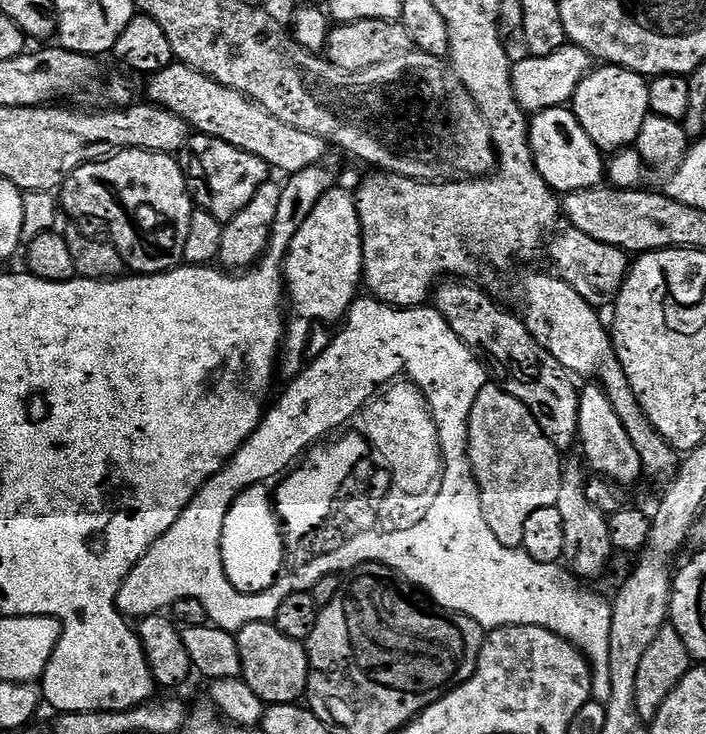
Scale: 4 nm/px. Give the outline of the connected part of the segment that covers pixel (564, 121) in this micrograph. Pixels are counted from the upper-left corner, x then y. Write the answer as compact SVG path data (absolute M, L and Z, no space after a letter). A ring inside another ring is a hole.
M571 107L547 108L535 113L528 126L528 145L532 148L532 160L538 174L542 174L548 187L557 194L598 188L605 183L605 153L592 141L590 134L582 130Z

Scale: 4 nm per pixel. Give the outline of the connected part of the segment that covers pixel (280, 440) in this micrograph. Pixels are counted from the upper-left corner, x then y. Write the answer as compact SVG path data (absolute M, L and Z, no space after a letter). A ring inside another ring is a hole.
M357 298L352 301L352 307L346 313L348 321L345 322L344 329L329 342L328 349L312 365L309 363L299 373L301 376L285 390L284 397L265 411L264 418L252 437L232 455L232 459L224 465L221 472L214 474L214 478L210 478L200 487L200 493L188 503L186 510L182 510L178 522L174 522L174 526L170 526L170 530L166 530L162 538L153 542L146 555L130 570L116 596L116 611L122 613L125 618L143 618L171 609L172 604L178 602L178 598L198 598L198 602L206 606L208 619L215 627L235 634L259 620L271 621L278 606L282 606L282 598L290 598L290 594L295 592L311 590L323 576L344 574L361 566L380 565L392 569L412 587L420 589L433 604L446 609L447 612L462 614L478 622L485 630L510 626L538 626L570 641L592 666L592 699L602 705L608 704L611 603L592 592L580 592L581 585L577 577L573 576L567 567L534 562L534 558L530 558L530 554L526 554L523 547L502 546L502 542L498 542L498 538L494 538L493 532L490 531L486 514L482 514L482 498L468 462L468 422L470 410L478 394L484 385L489 383L488 373L476 361L473 352L458 338L458 334L450 330L446 318L442 318L436 307L394 308L378 299L367 299ZM400 377L415 384L429 402L428 409L436 424L437 434L440 440L444 440L444 456L448 456L448 480L444 480L444 492L440 492L436 508L428 512L428 520L424 520L420 528L404 526L400 536L366 534L361 540L352 540L352 544L348 544L348 552L336 552L336 556L328 556L328 560L316 560L312 568L304 568L300 576L284 580L284 584L280 584L276 592L268 592L268 596L260 596L260 600L252 600L248 594L233 588L226 576L226 570L220 568L220 548L216 548L216 540L220 540L220 516L224 516L228 500L232 500L232 496L236 496L236 492L240 492L244 484L252 484L252 480L264 480L264 476L272 476L272 472L284 470L284 464L292 461L292 456L296 456L296 452L300 452L300 448L304 448L308 440L316 440L320 432L326 432L327 428L332 428L332 424L340 424L344 417L349 416L356 404L360 404L360 400L364 400L364 396L372 392L372 384L391 384Z

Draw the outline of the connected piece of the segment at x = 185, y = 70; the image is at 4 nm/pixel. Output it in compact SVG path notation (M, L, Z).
M173 62L169 68L155 73L149 80L152 81L148 84L147 99L151 103L182 118L193 133L230 142L230 146L238 146L238 150L246 150L262 158L269 169L276 171L277 168L283 174L291 174L315 168L330 151L329 145L318 138L318 134L306 134L306 130L286 126L286 122L274 118L274 114L240 92L214 82L209 76L185 64Z

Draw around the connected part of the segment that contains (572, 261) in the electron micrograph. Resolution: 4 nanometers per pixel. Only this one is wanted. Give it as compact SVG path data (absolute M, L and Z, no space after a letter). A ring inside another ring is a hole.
M568 226L565 232L557 231L551 237L547 245L548 252L552 255L552 264L555 275L568 283L586 302L593 308L603 309L603 304L611 305L616 297L620 295L624 279L628 276L630 267L629 253L622 251L614 246L606 246L606 242L594 242L594 238L589 238L582 234L582 230Z

